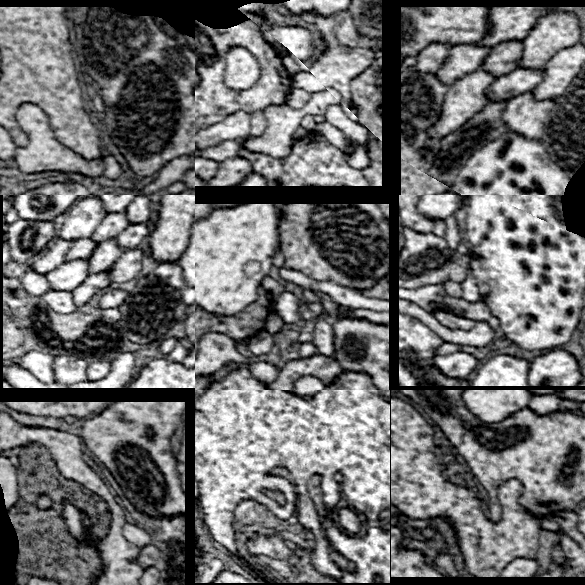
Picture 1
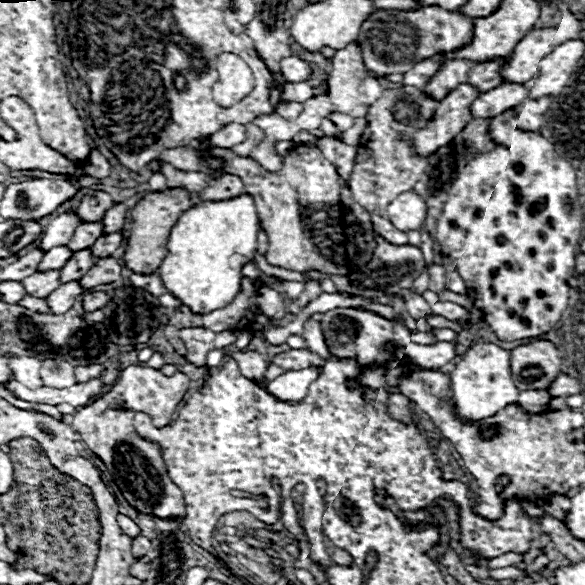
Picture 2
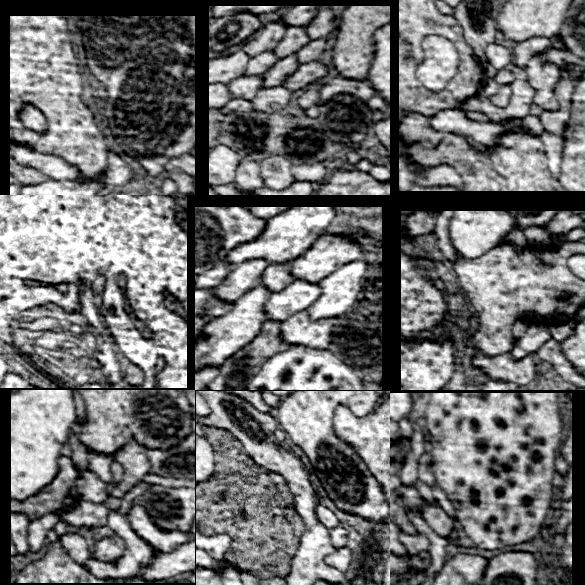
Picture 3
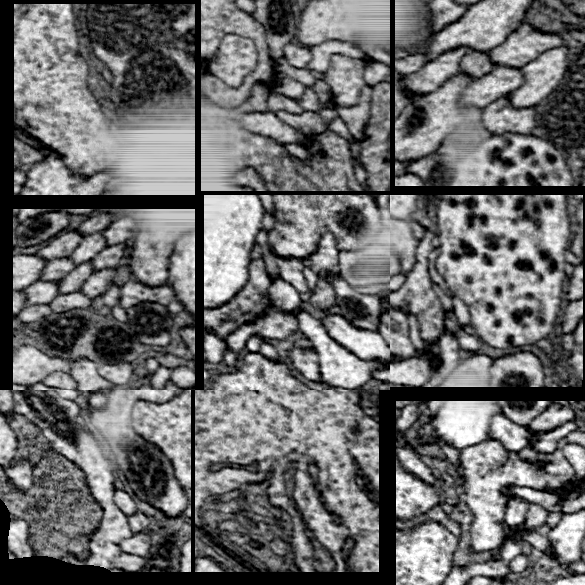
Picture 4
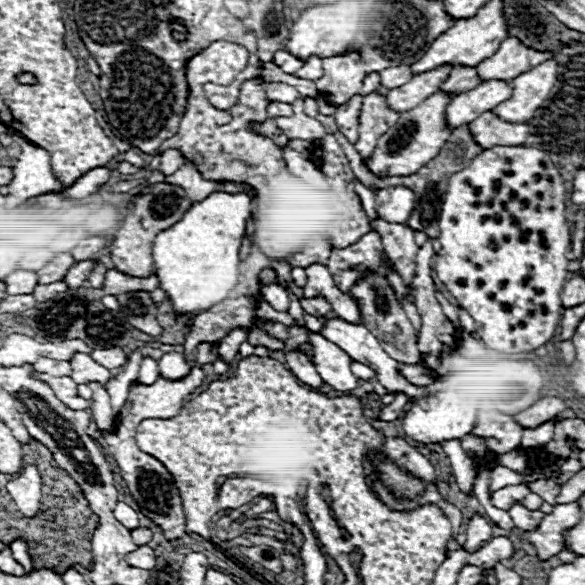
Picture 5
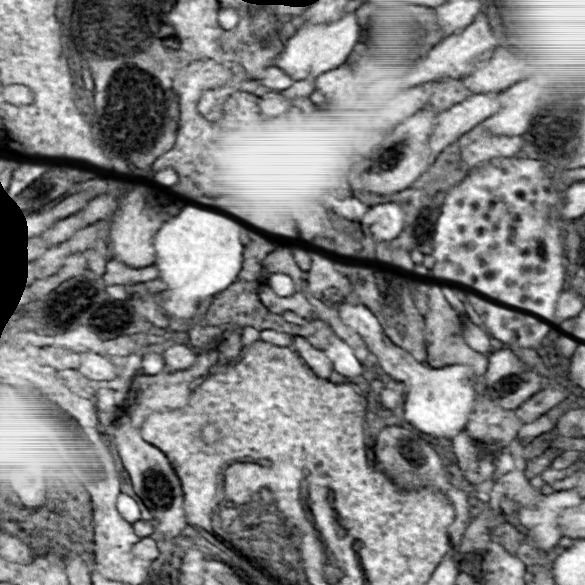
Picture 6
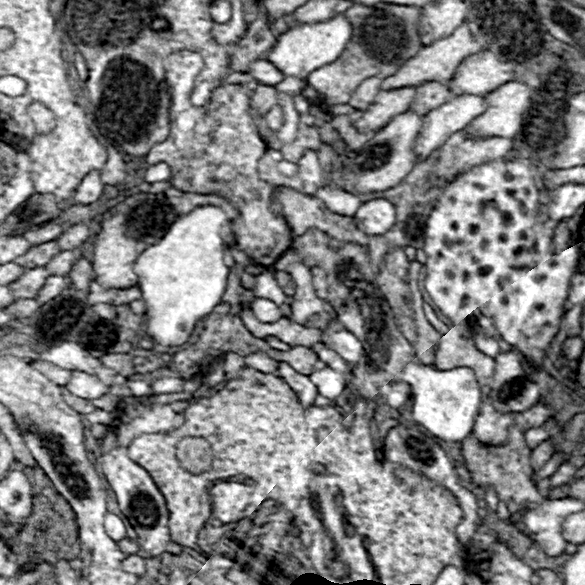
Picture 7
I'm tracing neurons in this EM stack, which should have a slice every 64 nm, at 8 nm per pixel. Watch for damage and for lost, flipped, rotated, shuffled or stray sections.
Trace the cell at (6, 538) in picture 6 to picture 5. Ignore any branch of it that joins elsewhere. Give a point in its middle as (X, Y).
(4, 562)

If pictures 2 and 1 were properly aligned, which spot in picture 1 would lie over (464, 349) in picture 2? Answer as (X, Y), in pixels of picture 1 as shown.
(479, 361)

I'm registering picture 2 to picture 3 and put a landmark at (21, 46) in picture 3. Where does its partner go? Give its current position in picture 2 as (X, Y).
(7, 41)

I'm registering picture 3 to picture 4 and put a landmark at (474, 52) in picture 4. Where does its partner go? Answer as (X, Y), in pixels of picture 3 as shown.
(265, 269)

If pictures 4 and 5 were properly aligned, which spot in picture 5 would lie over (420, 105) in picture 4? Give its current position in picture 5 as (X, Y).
(415, 115)

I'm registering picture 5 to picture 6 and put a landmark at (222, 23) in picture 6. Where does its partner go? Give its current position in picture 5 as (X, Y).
(227, 7)

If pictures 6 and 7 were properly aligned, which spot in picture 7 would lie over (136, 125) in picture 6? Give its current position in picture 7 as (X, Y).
(129, 116)

